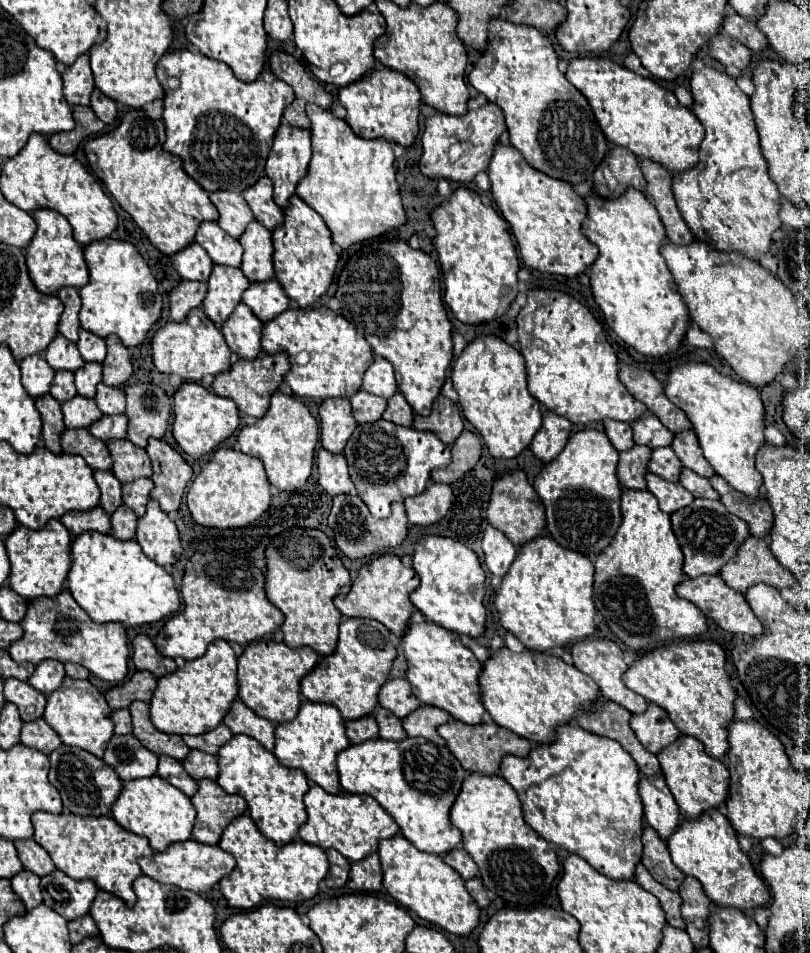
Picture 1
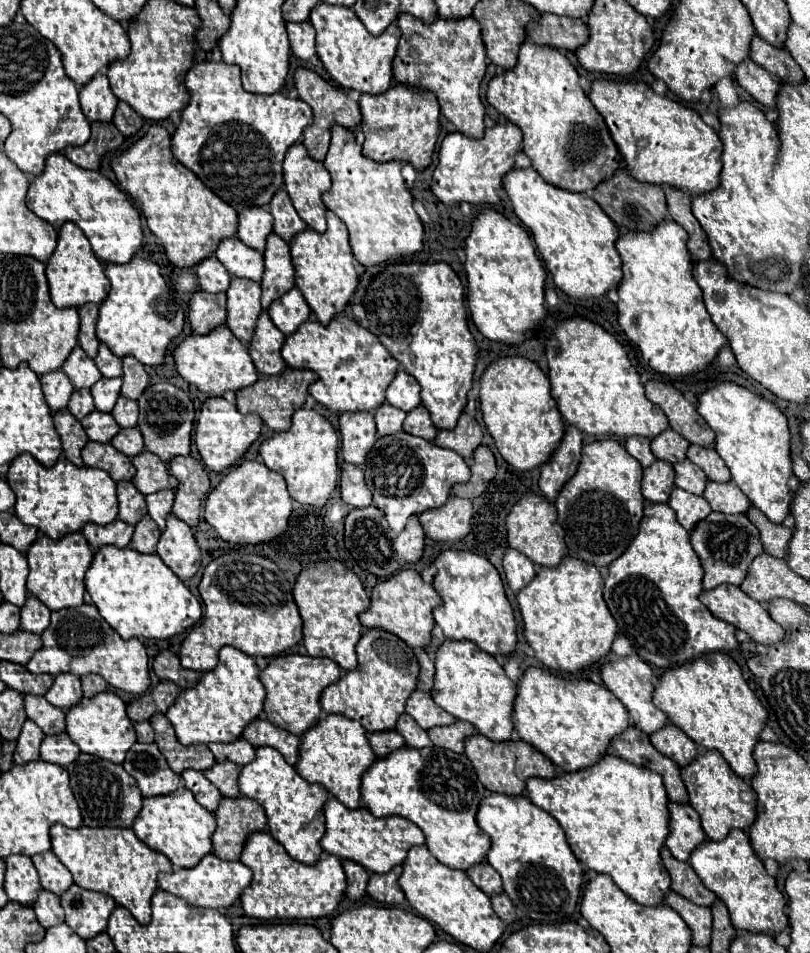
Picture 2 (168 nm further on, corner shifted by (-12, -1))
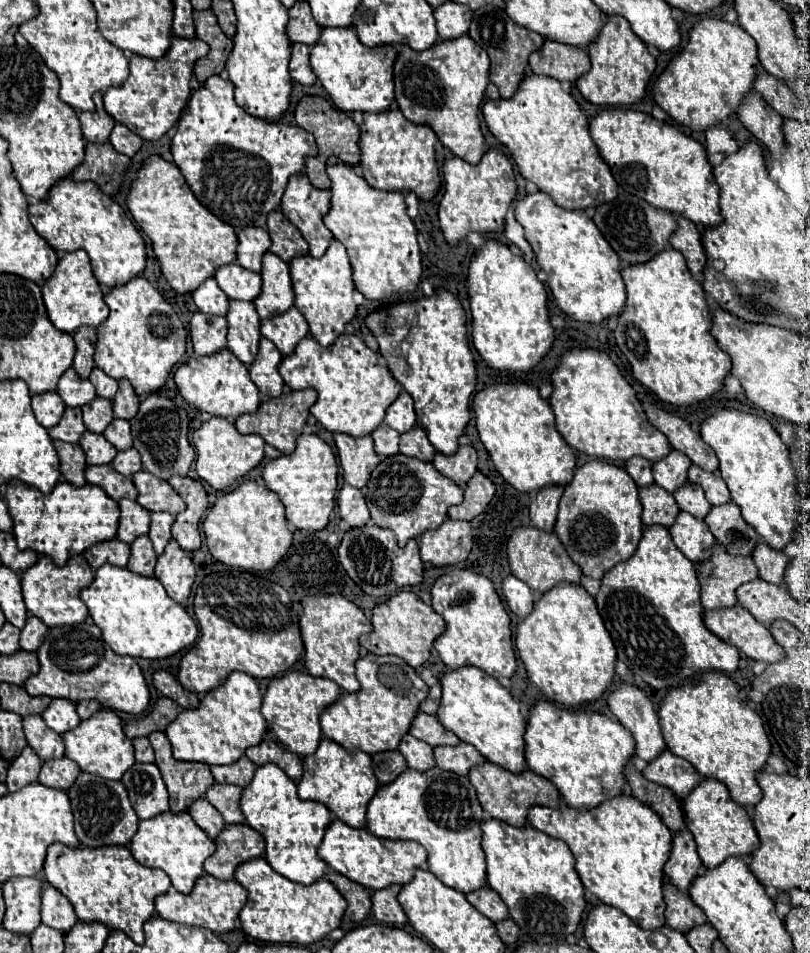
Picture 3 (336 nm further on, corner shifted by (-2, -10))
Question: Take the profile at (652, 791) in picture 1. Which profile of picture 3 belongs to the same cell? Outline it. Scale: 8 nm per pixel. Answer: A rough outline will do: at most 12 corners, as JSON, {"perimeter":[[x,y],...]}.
{"perimeter":[[688,829],[672,835],[672,853],[664,873],[688,891],[702,867]]}

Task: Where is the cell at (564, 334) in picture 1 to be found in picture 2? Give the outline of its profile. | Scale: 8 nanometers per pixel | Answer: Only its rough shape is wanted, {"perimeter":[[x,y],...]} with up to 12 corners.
{"perimeter":[[584,318],[546,342],[552,396],[592,436],[670,428],[624,346]]}

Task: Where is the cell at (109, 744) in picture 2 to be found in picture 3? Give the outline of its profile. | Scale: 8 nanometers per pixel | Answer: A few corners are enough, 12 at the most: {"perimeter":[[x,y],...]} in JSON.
{"perimeter":[[112,709],[62,737],[86,773],[120,779],[134,763],[132,741]]}

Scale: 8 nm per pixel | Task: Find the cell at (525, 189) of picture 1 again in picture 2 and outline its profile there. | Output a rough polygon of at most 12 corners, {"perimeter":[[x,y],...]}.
{"perimeter":[[510,170],[504,190],[556,286],[622,282],[620,230],[586,194]]}

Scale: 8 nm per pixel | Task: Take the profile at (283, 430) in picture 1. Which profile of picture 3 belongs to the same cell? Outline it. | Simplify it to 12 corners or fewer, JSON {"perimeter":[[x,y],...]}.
{"perimeter":[[316,433],[290,455],[268,459],[266,487],[286,519],[324,529],[334,509],[338,465]]}

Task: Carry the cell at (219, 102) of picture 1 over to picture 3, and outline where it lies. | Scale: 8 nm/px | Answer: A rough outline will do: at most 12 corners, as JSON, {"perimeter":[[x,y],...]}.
{"perimeter":[[192,91],[170,151],[220,221],[266,227],[314,135]]}

